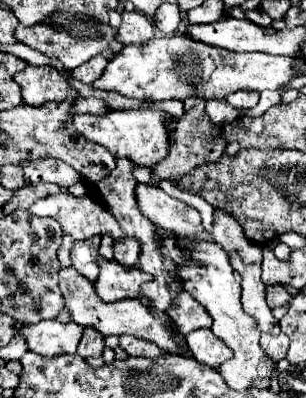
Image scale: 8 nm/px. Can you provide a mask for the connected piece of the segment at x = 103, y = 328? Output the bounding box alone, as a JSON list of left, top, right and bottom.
[59,268,185,354]

